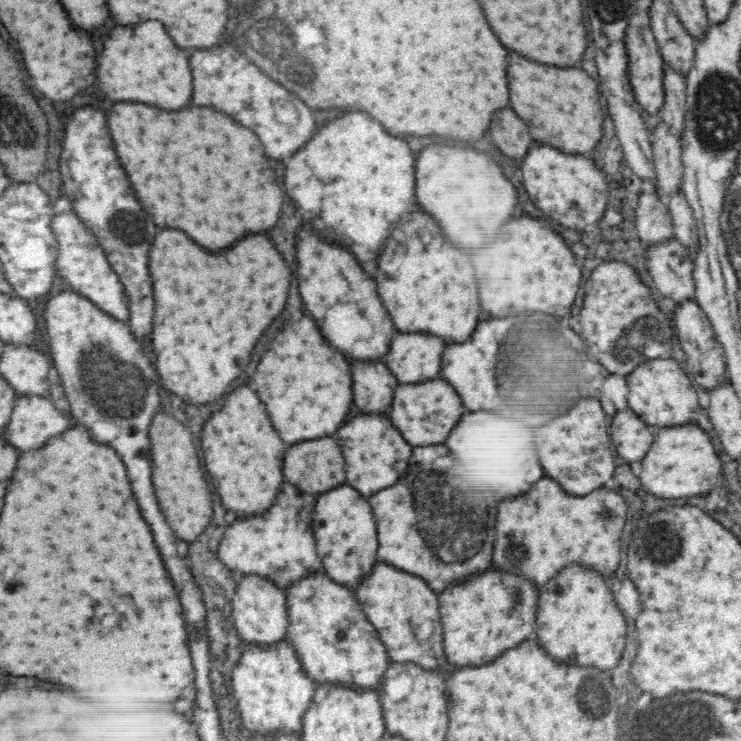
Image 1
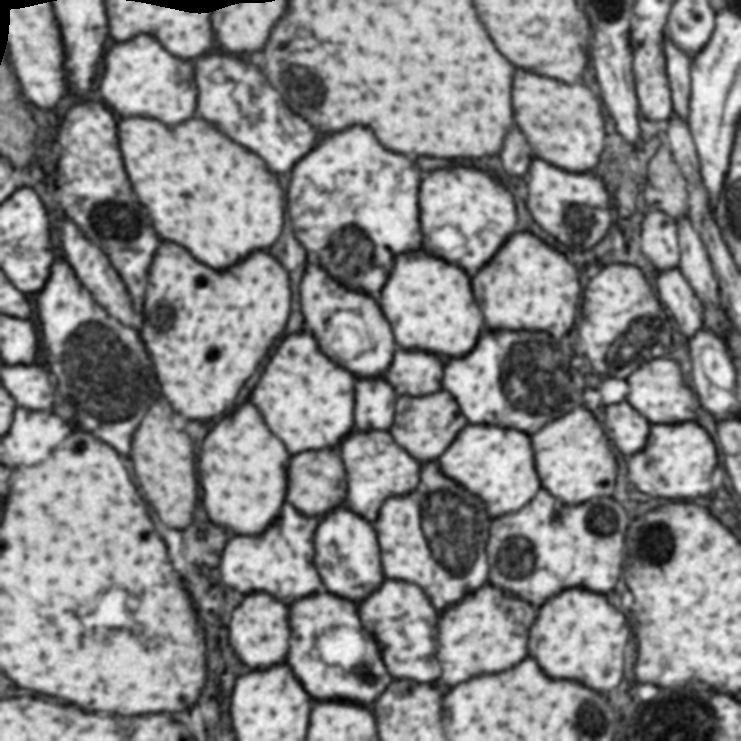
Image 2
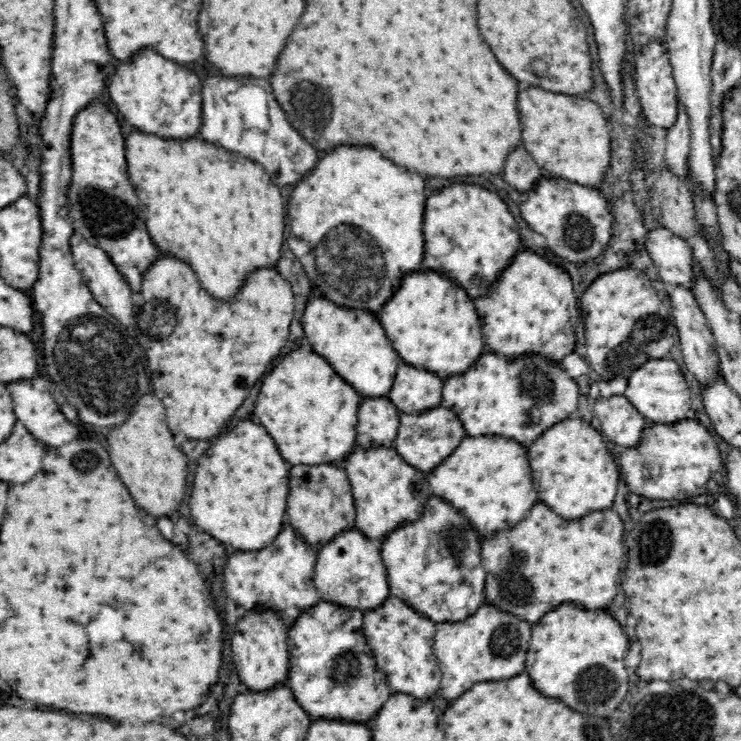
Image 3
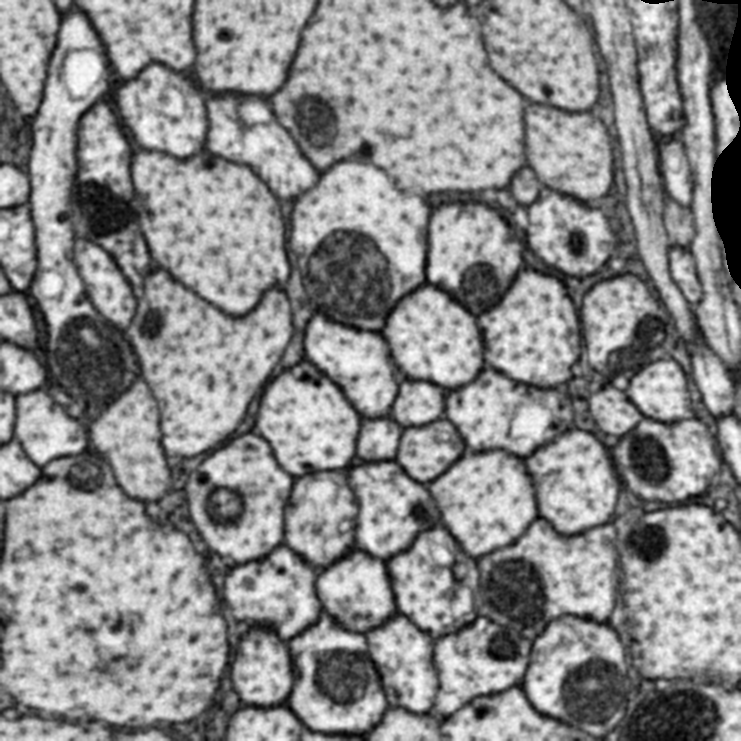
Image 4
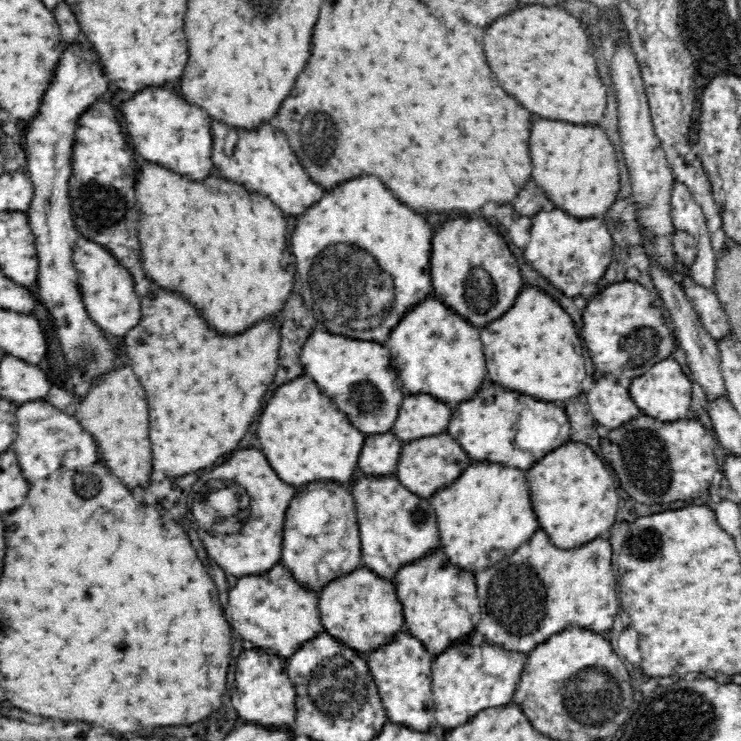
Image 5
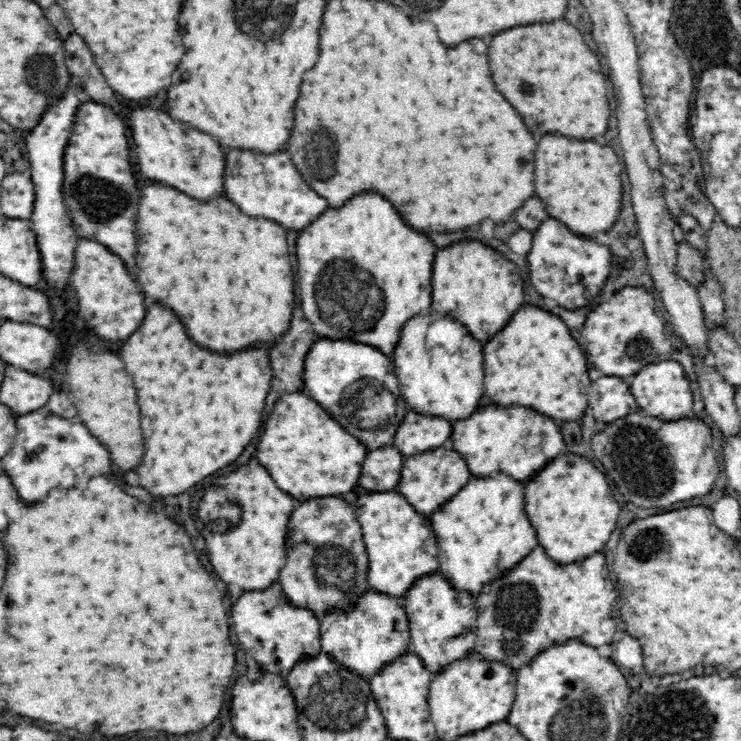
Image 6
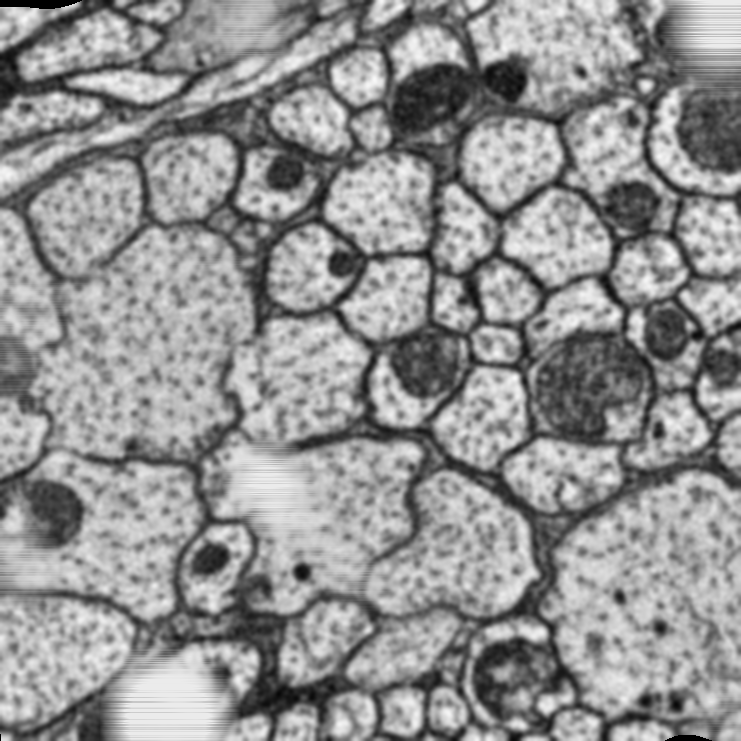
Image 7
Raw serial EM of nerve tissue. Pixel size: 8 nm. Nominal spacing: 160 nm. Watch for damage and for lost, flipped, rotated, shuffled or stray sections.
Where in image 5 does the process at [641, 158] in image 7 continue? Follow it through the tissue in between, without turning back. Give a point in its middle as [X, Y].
[539, 592]

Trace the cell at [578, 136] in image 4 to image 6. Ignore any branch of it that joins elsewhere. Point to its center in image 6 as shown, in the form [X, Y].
[580, 182]

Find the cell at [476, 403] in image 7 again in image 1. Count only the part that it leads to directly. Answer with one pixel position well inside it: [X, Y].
[305, 385]

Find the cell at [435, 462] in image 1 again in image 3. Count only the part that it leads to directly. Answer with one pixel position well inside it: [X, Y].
[436, 567]

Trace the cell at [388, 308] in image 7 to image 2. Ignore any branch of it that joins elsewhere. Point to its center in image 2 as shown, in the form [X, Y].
[431, 306]

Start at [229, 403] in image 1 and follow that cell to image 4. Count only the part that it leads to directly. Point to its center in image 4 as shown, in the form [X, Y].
[248, 467]

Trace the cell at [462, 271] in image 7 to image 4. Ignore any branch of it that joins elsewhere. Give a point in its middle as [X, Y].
[494, 413]

